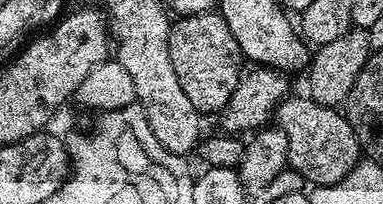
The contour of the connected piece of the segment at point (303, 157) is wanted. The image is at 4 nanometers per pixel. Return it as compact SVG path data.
M288 97L275 108L273 123L285 135L290 170L301 173L308 184L330 187L332 183L344 179L360 162L361 144L355 128L349 125L346 114L334 107L314 103L310 97Z

